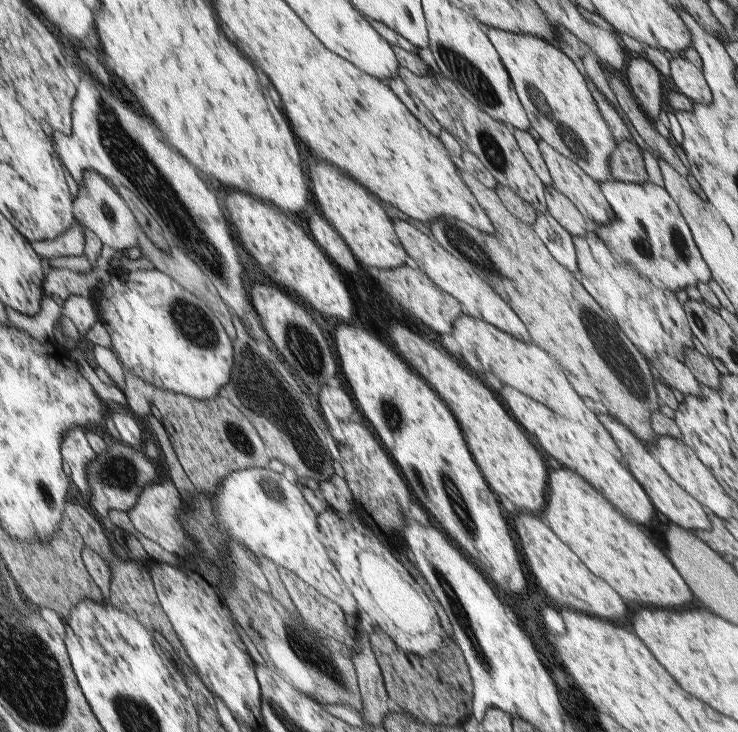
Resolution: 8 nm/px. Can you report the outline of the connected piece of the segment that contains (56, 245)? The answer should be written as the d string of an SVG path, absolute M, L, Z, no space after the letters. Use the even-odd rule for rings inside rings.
M73 222L61 236L57 236L55 240L47 240L47 242L33 242L33 250L41 256L51 260L53 256L79 256L83 254L83 226Z

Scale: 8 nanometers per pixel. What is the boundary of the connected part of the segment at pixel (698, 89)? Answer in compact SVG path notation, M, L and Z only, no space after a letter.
M683 54L673 56L669 60L669 68L671 68L669 78L683 96L687 96L693 104L711 104L713 94L709 90L709 84L705 82L703 70L697 70L693 62L689 62Z

